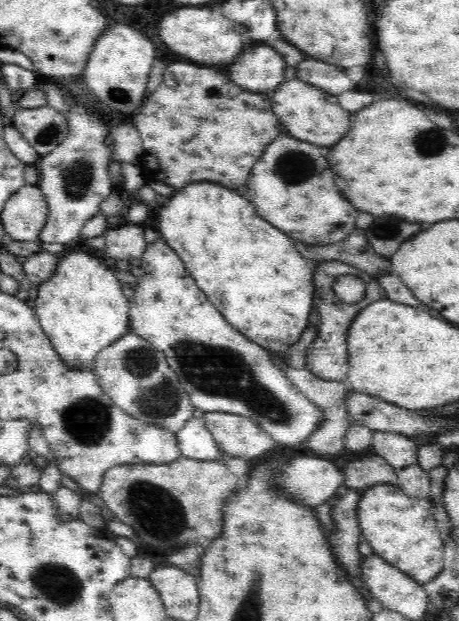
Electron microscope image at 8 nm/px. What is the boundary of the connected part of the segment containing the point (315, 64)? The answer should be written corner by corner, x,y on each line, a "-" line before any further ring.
305,60
297,68
297,74
299,74
297,76
299,80
307,80
309,84
315,84
331,94
341,94
345,90
355,88
355,82
347,76
345,70
341,70
337,66
329,66
319,60

